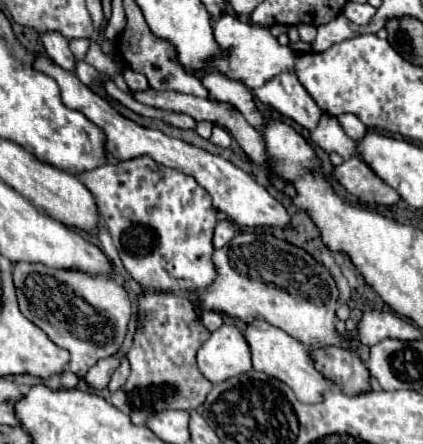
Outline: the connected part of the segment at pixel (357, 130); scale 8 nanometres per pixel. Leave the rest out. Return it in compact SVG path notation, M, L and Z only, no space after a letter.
M338 114L336 120L340 122L340 126L344 128L344 132L352 138L352 140L360 140L366 132L366 126L360 122L360 118L356 118L354 114Z

